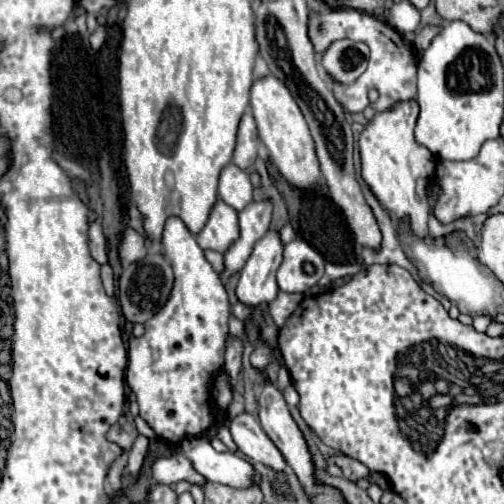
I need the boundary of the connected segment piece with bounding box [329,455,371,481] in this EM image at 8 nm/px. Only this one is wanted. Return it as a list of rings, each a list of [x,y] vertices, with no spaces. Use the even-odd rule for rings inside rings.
[[[347,455],[331,457],[329,463],[337,463],[337,465],[343,469],[343,477],[349,479],[349,481],[365,479],[365,477],[369,477],[369,473],[371,473],[363,463],[359,463],[357,459],[351,459],[351,457],[347,457]]]

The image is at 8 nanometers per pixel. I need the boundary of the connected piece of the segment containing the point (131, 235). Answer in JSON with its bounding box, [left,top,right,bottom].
[119,229,147,265]

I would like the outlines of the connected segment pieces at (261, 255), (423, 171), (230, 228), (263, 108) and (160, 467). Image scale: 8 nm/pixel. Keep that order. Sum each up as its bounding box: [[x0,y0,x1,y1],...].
[[237,231,283,307],[359,101,435,237],[195,199,237,253],[251,75,319,185],[151,455,205,487]]

